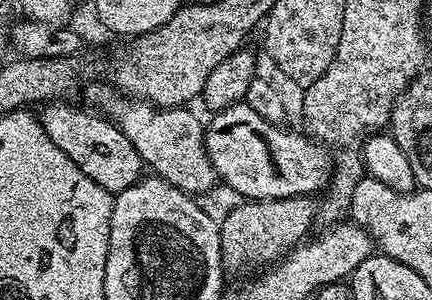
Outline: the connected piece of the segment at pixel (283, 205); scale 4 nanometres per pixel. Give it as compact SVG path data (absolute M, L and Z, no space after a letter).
M293 195L287 199L256 199L239 204L226 216L221 216L218 229L222 265L227 272L254 273L269 268L303 242L311 234L310 226L316 223L316 203L309 195Z

